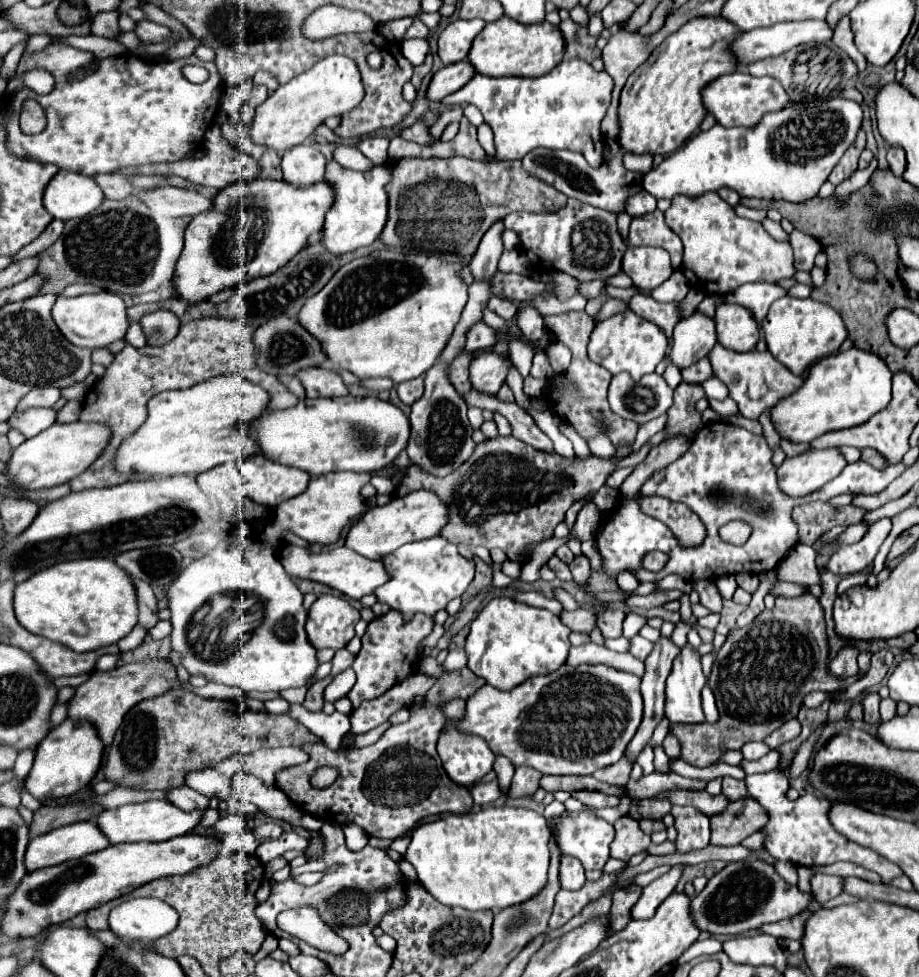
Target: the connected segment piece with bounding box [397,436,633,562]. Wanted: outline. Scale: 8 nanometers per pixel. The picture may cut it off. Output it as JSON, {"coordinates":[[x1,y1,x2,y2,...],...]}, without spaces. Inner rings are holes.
{"coordinates":[[497,436,493,440,477,444,473,456,457,472,453,472,447,478,427,476,425,472,419,472,419,468,415,468,411,464,405,470,407,476,401,482,397,494,403,496,403,494,407,494,411,490,419,490,419,488,439,492,439,498,443,498,443,502,451,508,451,520,449,520,447,528,443,528,441,536,447,536,447,540,451,540,453,544,485,546,489,550,501,548,509,560,521,562,525,550,531,546,537,546,543,540,553,538,553,530,565,518,565,512,569,510,569,506,575,500,579,500,581,496,597,492,605,484,607,476,611,472,615,472,617,464,623,458,627,458,631,452,633,452,631,446,621,446,615,450,613,458,599,458,595,454,591,454,589,458,579,458,579,456,565,458,557,452,541,452,541,450,529,448,515,436]]}

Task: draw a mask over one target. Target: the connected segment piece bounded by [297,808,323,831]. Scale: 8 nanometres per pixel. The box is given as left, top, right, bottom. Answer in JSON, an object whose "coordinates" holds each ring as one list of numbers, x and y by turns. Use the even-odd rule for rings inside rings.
{"coordinates":[[297,808,297,812,299,812,299,824,301,824,303,828,319,831,321,826,323,826,323,822,321,822,319,818,315,818,315,816,307,814,306,812,303,812,303,810,299,810,299,808]]}

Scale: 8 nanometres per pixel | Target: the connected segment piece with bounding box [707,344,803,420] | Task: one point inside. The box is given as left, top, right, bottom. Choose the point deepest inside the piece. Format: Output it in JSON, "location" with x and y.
{"location":[756,381]}

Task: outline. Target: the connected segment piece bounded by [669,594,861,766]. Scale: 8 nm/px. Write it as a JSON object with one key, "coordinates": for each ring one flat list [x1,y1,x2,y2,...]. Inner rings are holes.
{"coordinates":[[811,594,797,598,777,598,773,610,763,610,749,626,727,636,723,648,715,654,709,688,715,694,719,708,719,722,709,724,673,724,669,732,675,734,681,746,681,760,691,766,711,766,727,750,741,750,743,744,763,740,787,720,795,718,803,698,809,692,833,692,847,688,861,678,857,666,859,650,853,644,843,646,827,668,829,644,825,632,825,612,819,600],[855,674,855,676,853,676],[849,676,849,678,847,678]]}

